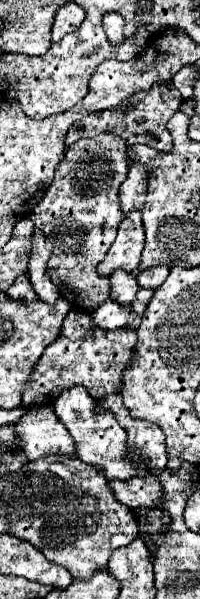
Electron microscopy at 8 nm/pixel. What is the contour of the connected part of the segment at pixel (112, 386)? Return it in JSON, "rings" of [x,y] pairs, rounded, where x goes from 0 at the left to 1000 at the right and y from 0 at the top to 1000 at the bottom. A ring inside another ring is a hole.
{"rings":[[[340,521],[310,551],[290,564],[220,584],[160,634],[110,654],[110,674],[160,678],[160,674],[260,674],[280,661],[320,648],[360,644],[420,644],[450,661],[480,668],[530,664],[540,658],[600,654],[610,644],[610,628],[620,618],[650,614],[670,588],[680,588],[680,551],[660,548],[600,548],[600,551],[520,551],[470,541],[460,524],[440,521]]]}

